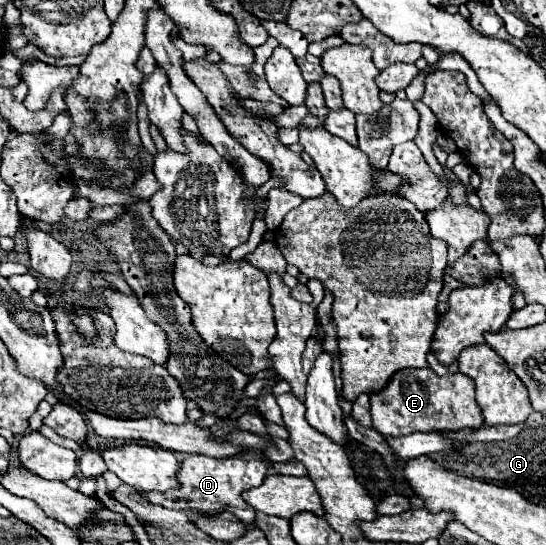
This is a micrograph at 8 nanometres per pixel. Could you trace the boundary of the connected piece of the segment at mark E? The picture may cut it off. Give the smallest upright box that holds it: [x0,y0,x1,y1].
[371,369,483,435]

